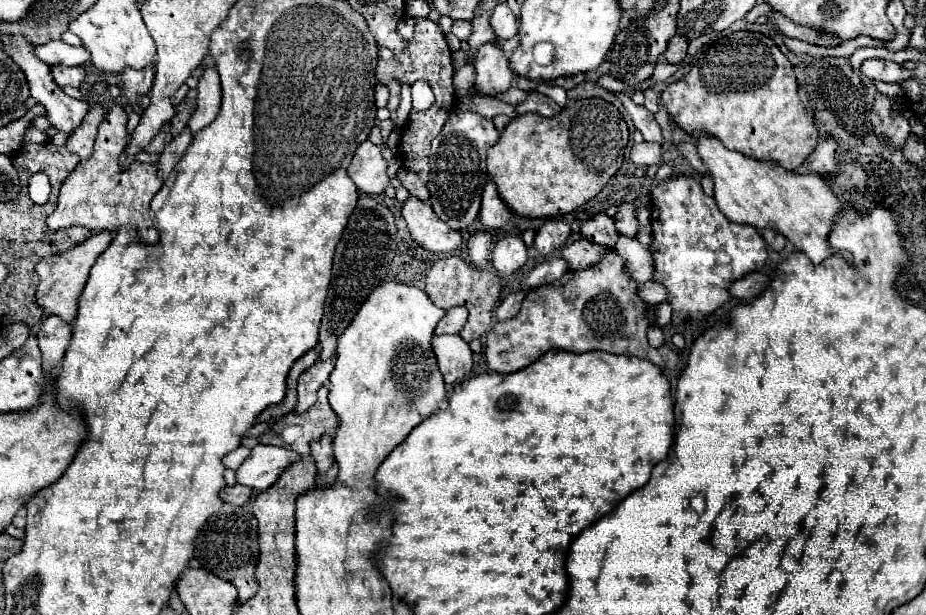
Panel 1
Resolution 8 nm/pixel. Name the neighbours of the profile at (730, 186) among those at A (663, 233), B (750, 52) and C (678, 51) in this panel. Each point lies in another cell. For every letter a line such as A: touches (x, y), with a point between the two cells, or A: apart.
A: touches (732, 220)
B: touches (742, 152)
C: apart

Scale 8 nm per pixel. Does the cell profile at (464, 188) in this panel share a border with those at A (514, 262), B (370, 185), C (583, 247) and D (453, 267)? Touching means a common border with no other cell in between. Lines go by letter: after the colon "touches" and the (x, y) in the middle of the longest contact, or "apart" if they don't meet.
A: apart
B: apart
C: apart
D: apart

